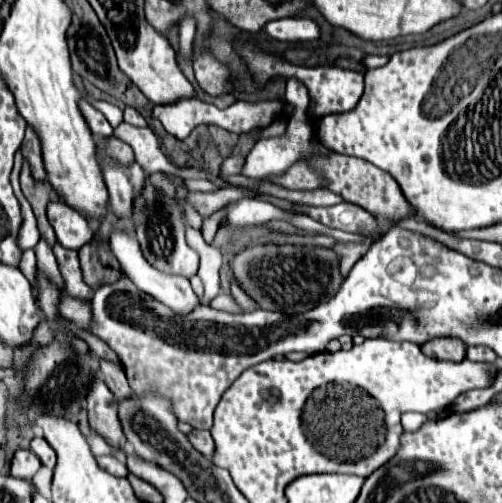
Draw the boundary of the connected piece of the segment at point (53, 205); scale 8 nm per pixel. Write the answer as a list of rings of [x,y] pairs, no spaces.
[[[49,202],[47,218],[57,234],[59,244],[69,250],[79,250],[83,244],[93,240],[93,230],[87,218],[71,206],[65,206],[61,202]]]

